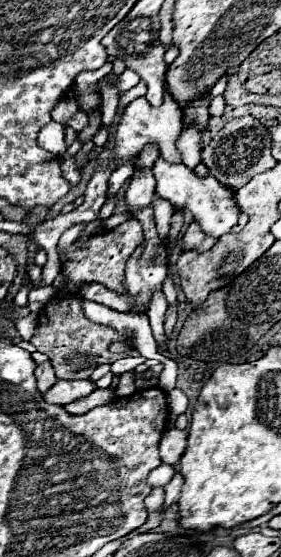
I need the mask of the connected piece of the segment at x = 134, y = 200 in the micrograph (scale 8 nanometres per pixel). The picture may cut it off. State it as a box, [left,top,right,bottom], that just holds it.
[125,169,155,217]

